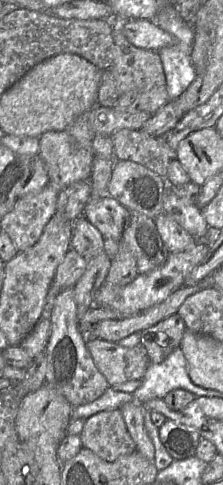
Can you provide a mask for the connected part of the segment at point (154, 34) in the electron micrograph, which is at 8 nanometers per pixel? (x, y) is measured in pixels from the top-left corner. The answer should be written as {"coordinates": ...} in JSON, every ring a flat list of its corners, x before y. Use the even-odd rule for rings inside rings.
{"coordinates":[[150,19,128,20,124,25,124,35,133,45,155,51,174,42,174,37,169,32]]}

